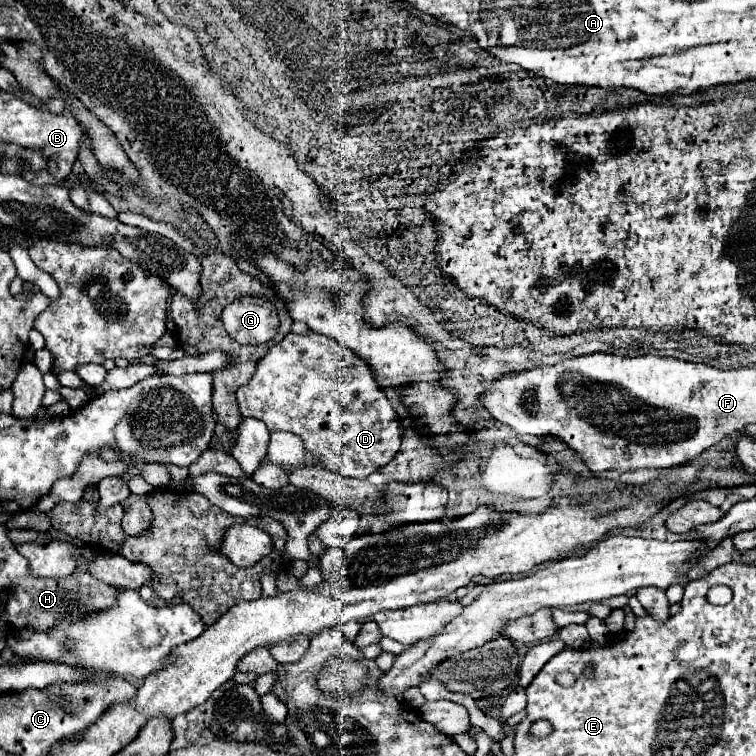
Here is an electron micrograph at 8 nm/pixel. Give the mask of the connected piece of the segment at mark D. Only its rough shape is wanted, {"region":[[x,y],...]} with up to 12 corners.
{"region":[[288,333],[236,395],[366,479],[400,449],[368,363]]}

